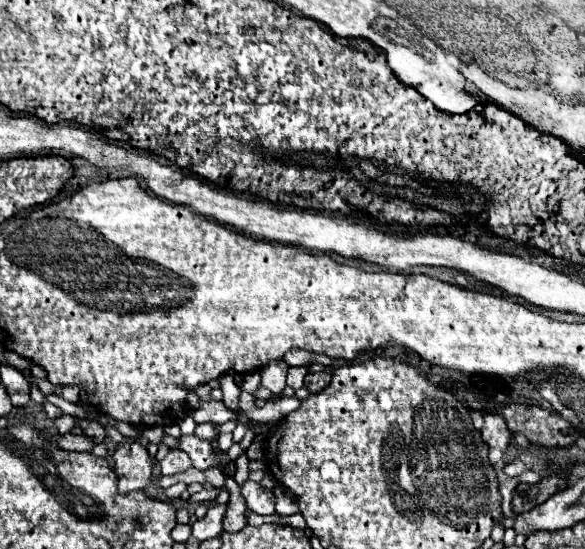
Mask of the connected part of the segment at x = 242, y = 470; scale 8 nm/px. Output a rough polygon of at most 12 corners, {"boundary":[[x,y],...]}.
{"boundary":[[245,453],[235,460],[234,479],[239,485],[249,478],[249,459]]}

